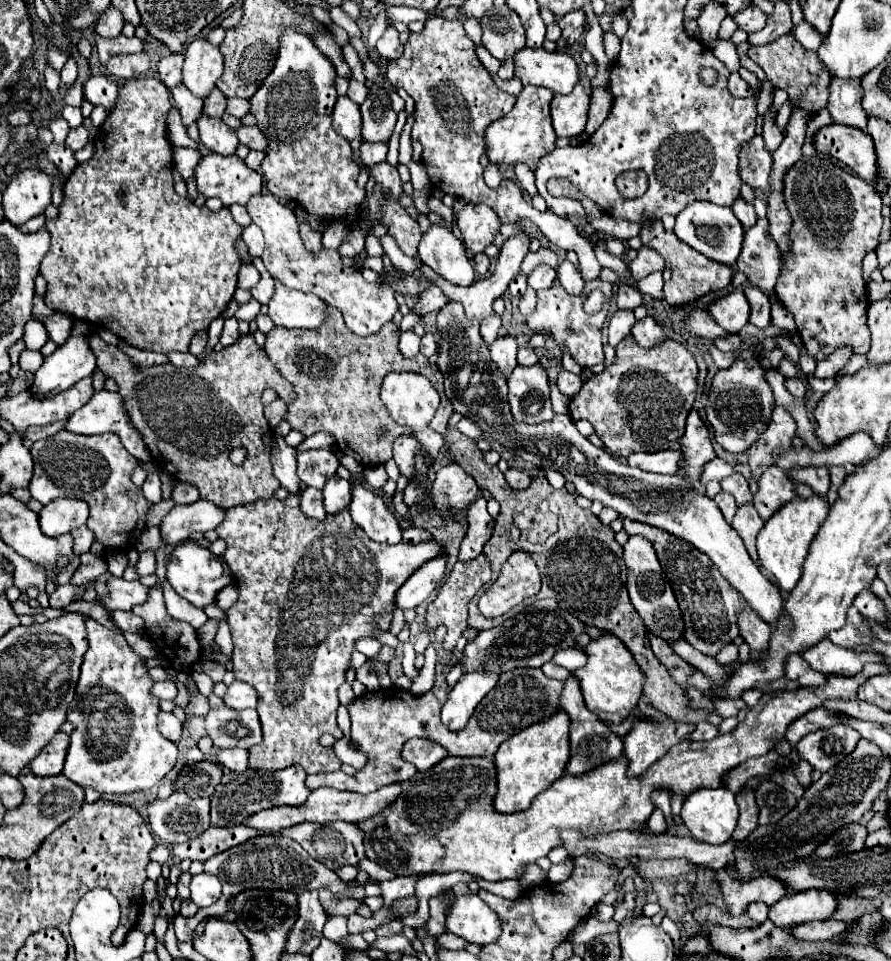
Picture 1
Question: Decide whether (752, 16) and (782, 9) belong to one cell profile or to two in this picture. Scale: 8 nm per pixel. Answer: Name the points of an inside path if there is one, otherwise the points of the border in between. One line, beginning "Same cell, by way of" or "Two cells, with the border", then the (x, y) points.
Two cells, with the border (749, 34), (761, 31), (761, 29), (763, 29), (763, 27), (765, 27), (766, 25), (766, 20), (768, 16)

